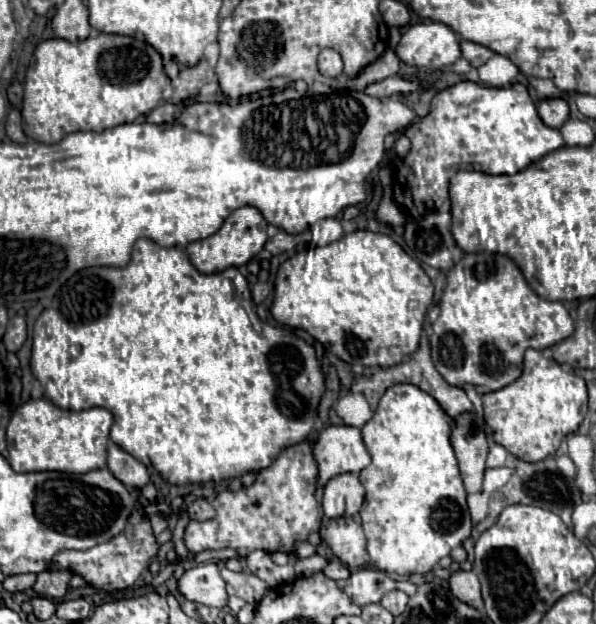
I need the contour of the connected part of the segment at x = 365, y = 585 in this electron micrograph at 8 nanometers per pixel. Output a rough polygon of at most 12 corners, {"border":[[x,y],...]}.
{"border":[[362,568],[348,578],[354,604],[380,602],[390,590],[410,596],[410,580],[394,580],[382,570]]}

